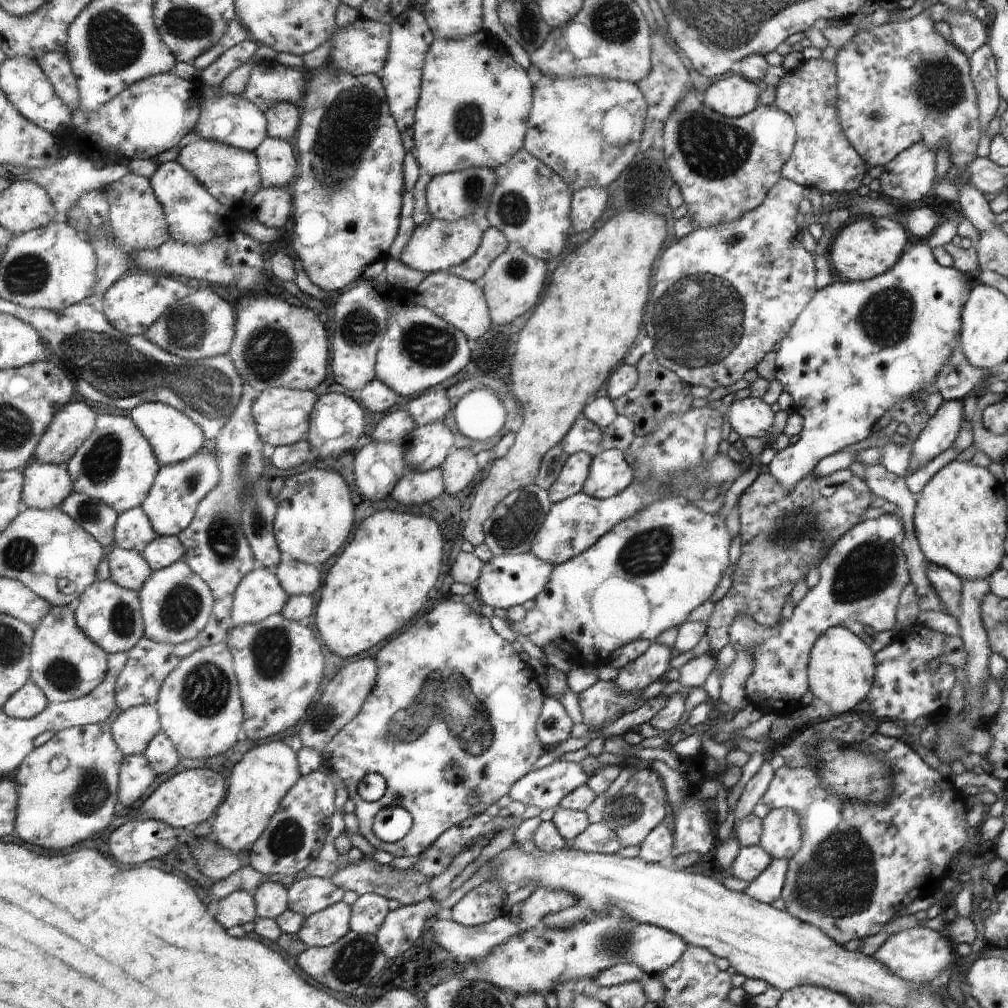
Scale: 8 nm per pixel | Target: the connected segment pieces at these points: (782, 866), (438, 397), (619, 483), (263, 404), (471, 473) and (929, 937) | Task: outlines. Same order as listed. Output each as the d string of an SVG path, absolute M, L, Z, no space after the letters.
M773 858L771 864L749 884L749 888L745 888L745 894L763 902L763 904L771 904L773 900L777 900L781 896L781 888L785 882L785 872L787 872L787 858Z
M427 392L421 394L419 398L411 400L407 404L413 420L417 422L417 426L427 426L433 422L443 422L443 418L447 416L447 412L451 410L451 402L449 396L443 392Z
M601 450L599 456L591 460L589 476L583 486L583 494L607 500L615 498L633 482L633 468L625 464L621 450Z
M271 388L257 396L253 406L253 420L261 438L273 446L295 446L311 432L311 418L315 414L315 406L319 404L319 396L307 390L289 390L289 388Z
M469 446L461 450L455 448L441 468L447 482L447 494L459 494L461 490L465 490L479 472L477 456Z
M909 928L901 930L893 936L889 936L873 954L873 958L883 964L891 974L899 976L907 984L927 984L935 982L937 974L945 970L951 962L951 948L947 940L941 936L941 932L933 932L929 928Z

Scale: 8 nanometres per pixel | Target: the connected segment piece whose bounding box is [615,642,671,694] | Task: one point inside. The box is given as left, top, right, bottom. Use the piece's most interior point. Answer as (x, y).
(650, 666)

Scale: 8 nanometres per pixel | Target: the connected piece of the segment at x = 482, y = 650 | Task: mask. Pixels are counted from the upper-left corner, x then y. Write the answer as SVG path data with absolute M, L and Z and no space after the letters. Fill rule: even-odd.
M445 600L433 612L419 618L411 630L405 630L379 650L379 682L375 692L355 722L323 750L325 770L341 778L349 788L349 808L359 820L359 834L375 848L397 858L425 854L447 830L485 814L491 804L509 796L513 786L531 774L533 764L549 752L539 738L539 718L547 702L541 676L511 644L493 630L491 622L477 612L477 606ZM435 726L447 726L447 730L431 732ZM449 766L461 768L455 784L447 780ZM371 772L387 780L387 792L379 802L357 798L359 782ZM473 796L479 800L477 804L471 804ZM383 808L405 808L415 818L411 832L397 844L383 842L373 832L375 818Z

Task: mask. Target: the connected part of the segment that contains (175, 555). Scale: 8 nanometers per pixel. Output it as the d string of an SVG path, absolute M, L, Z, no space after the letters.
M159 536L143 552L143 556L147 558L147 562L151 564L151 568L155 572L167 570L169 566L181 562L185 554L187 554L187 550L185 550L179 536Z

